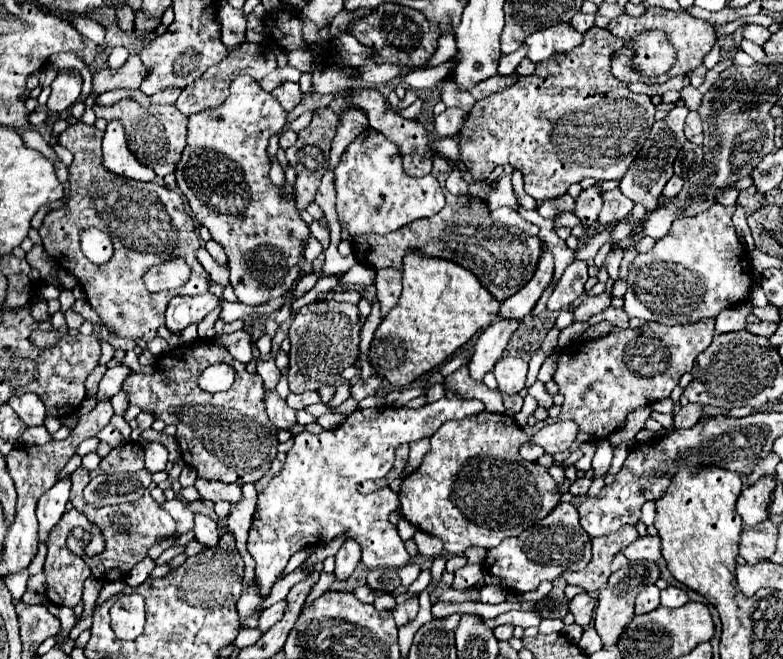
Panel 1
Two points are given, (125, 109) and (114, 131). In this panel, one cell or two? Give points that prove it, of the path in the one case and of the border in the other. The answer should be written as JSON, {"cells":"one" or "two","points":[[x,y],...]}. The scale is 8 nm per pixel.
{"cells":"two","points":[[108,121],[114,119],[122,122],[128,148],[144,166],[154,170],[158,180]]}

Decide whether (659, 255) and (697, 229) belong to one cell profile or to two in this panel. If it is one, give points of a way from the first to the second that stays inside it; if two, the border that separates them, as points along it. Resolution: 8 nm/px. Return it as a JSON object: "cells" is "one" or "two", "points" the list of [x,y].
{"cells":"one","points":[[679,248]]}

